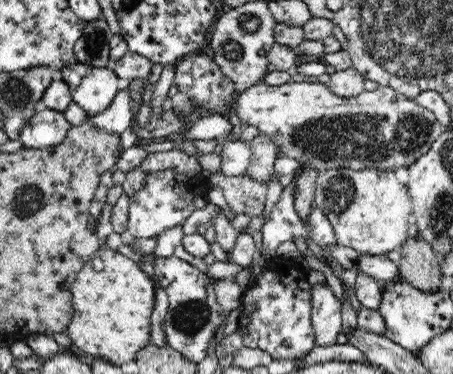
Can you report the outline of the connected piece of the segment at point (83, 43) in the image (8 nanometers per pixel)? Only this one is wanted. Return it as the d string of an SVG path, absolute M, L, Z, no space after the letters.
M102 16L98 22L85 22L82 34L74 44L75 61L92 67L113 66L108 55L108 43L102 44Z

